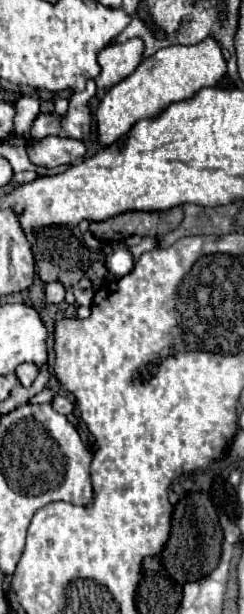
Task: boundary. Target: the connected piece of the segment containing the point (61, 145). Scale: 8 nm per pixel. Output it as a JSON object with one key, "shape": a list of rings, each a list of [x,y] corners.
{"shape":[[[48,135],[40,141],[28,141],[26,153],[36,167],[54,169],[64,163],[78,163],[84,157],[86,147],[78,139]]]}

